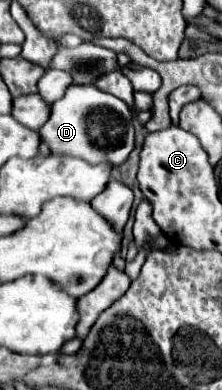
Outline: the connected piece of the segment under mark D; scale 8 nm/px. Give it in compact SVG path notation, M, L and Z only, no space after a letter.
M71 84L63 94L63 98L53 102L51 116L41 126L39 136L41 142L45 142L49 150L57 156L75 156L75 158L83 158L89 164L121 166L135 146L131 118L133 114L129 106L119 98L115 98L113 94L101 92L93 84L89 86Z

